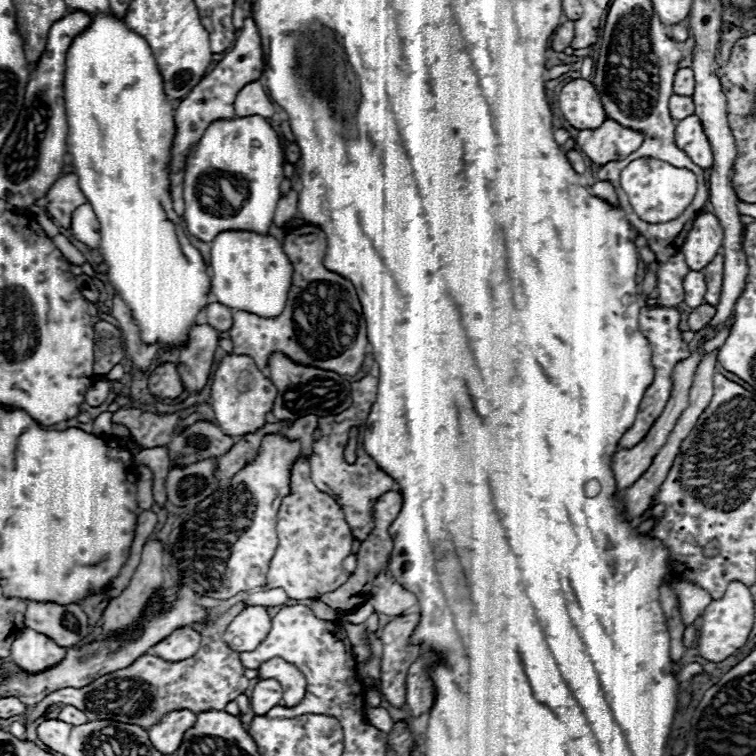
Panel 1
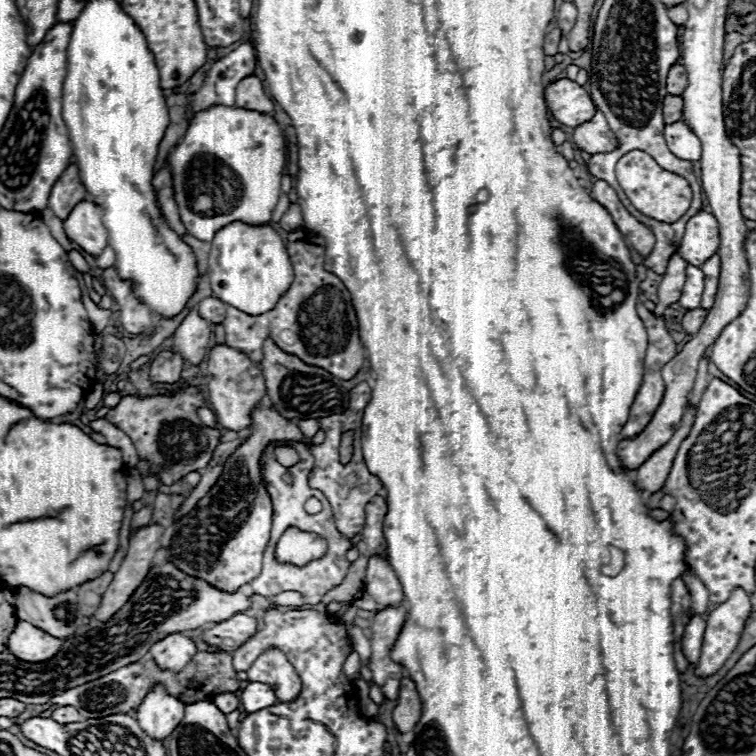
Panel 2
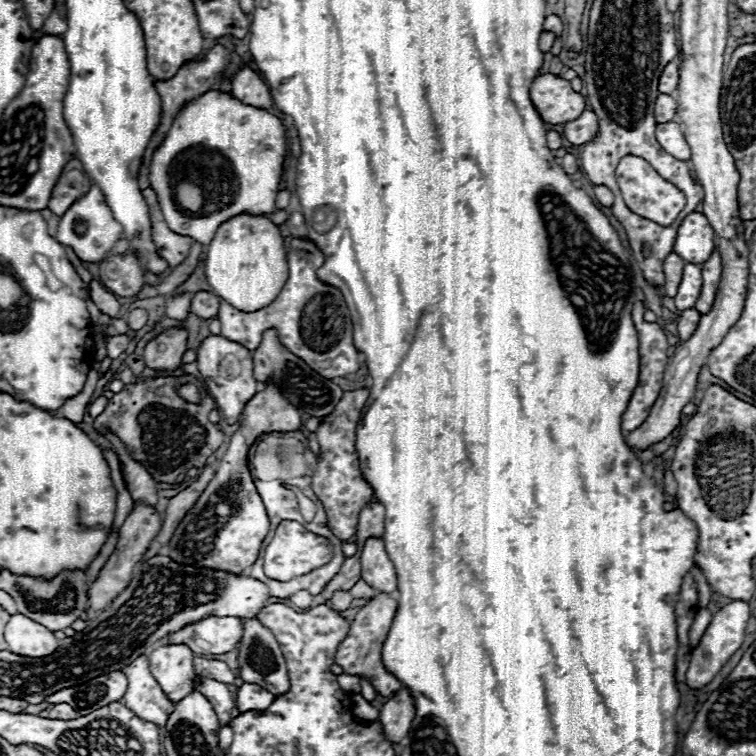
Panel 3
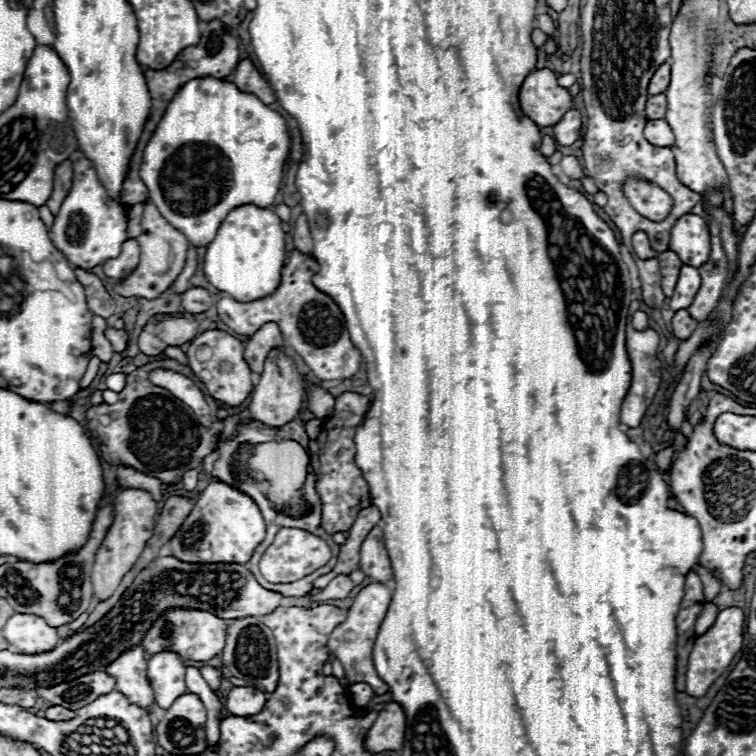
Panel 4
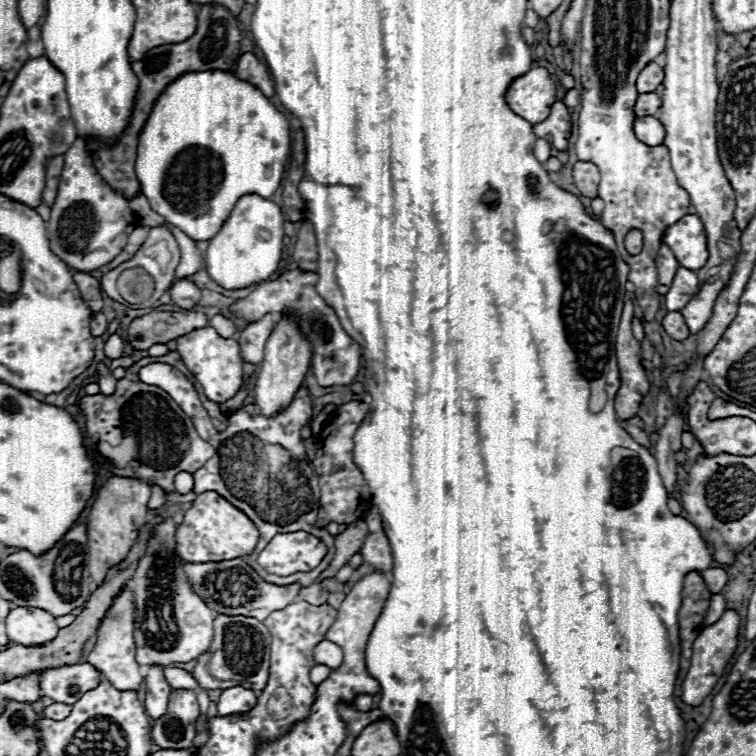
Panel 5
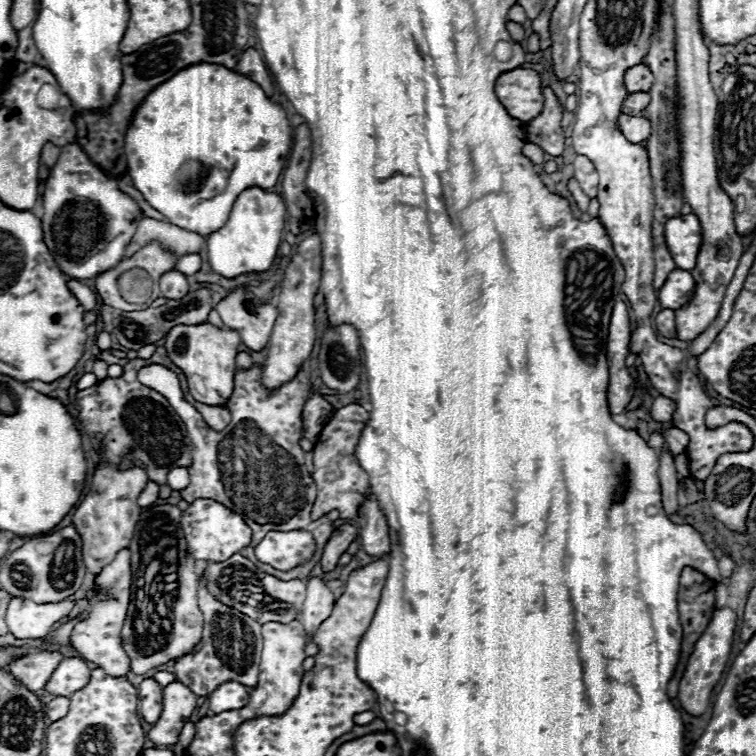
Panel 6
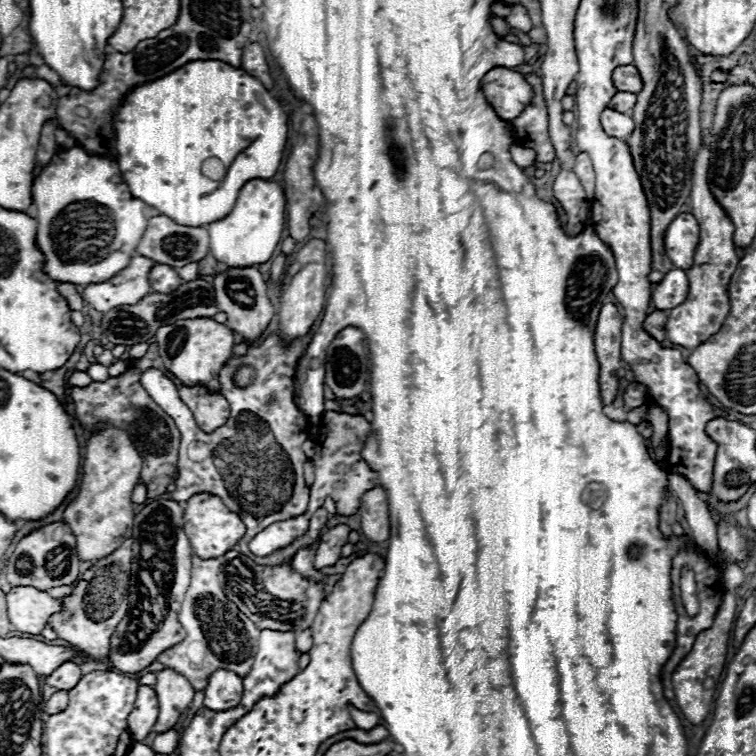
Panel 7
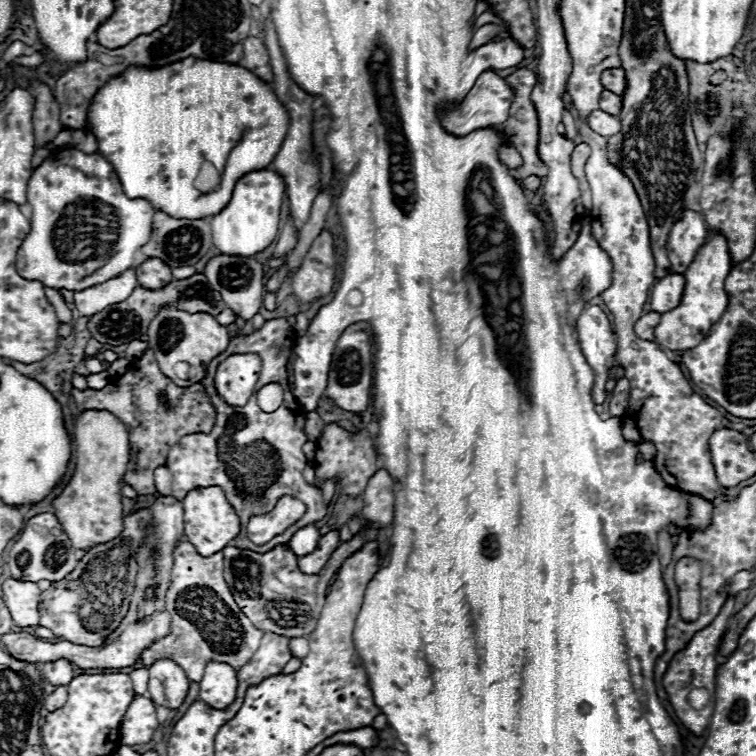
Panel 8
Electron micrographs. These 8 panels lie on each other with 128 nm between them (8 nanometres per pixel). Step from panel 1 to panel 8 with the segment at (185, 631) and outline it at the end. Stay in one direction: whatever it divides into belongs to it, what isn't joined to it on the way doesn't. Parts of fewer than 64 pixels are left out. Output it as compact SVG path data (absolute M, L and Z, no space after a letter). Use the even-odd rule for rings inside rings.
M134 696L128 712L120 722L120 744L138 746L148 744L158 728L154 702L146 696Z

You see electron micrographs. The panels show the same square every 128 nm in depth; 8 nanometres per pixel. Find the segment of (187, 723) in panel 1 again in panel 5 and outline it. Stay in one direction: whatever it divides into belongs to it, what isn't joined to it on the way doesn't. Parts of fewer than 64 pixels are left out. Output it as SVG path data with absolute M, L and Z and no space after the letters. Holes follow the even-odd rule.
M124 586L124 590L116 596L112 602L112 608L108 608L108 616L100 622L100 628L96 632L96 640L92 646L92 652L88 652L86 662L92 664L104 678L108 678L118 690L138 690L142 684L140 666L136 664L136 646L134 646L134 614L132 614L132 592L130 586Z

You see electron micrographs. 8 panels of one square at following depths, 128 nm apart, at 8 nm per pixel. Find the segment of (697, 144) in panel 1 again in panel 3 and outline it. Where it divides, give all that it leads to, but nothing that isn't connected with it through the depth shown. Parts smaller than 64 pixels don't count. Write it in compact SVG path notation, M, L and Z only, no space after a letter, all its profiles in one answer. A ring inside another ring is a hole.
M664 122L656 124L656 140L658 144L672 156L680 160L690 160L690 146L686 144L686 138L680 130L680 124L676 122Z

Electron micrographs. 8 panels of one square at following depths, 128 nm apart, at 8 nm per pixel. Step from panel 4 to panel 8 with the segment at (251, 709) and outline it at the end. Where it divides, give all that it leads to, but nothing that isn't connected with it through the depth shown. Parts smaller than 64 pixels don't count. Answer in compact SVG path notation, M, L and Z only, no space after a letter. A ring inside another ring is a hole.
M208 662L204 668L204 676L200 680L200 700L208 706L222 710L230 706L236 698L236 670L224 662Z

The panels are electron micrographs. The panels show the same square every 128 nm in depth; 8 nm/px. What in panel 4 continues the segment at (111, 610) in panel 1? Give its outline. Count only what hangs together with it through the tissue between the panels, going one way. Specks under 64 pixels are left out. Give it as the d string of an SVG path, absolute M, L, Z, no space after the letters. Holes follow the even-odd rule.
M122 488L114 496L114 508L116 520L112 520L112 528L108 528L108 536L104 536L104 544L100 544L96 550L96 560L92 564L92 590L98 600L108 598L118 588L120 580L134 566L154 532L156 502L152 500L150 492L138 488Z

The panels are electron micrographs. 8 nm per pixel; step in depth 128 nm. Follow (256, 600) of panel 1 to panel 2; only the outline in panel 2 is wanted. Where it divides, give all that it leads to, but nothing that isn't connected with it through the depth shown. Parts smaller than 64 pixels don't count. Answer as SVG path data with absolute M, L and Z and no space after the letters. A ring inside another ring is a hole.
M282 592L278 596L272 596L270 600L276 602L276 604L280 604L280 606L296 606L296 608L300 608L300 606L306 604L304 596L298 594L298 592Z

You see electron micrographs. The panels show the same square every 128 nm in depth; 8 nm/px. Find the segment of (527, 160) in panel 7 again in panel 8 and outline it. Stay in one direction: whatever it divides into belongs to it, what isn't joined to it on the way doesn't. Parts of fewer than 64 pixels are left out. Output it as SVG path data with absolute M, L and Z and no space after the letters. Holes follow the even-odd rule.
M500 146L498 148L498 158L502 164L506 164L510 170L522 166L522 156L512 148L512 146Z

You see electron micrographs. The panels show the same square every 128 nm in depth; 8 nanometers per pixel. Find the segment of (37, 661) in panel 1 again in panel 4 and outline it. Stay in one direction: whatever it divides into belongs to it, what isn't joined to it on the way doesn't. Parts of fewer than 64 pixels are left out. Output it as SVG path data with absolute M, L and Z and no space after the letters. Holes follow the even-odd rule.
M14 614L12 618L8 618L6 626L4 626L4 638L16 646L22 654L40 654L40 652L50 652L56 644L58 644L58 628L52 628L46 624L46 620L42 616L36 614Z

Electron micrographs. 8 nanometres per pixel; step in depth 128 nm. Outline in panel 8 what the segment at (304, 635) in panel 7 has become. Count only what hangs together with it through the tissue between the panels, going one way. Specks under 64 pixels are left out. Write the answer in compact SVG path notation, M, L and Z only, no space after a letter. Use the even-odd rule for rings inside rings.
M294 638L290 644L288 644L288 648L290 648L290 654L292 654L292 658L304 658L306 654L308 654L308 640L306 638Z

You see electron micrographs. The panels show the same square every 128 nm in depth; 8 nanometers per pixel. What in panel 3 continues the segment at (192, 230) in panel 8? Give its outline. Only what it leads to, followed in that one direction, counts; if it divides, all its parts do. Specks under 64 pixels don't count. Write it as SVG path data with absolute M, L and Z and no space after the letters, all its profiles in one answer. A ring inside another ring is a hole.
M136 252L104 258L100 262L100 282L116 296L134 296L144 286L142 264Z

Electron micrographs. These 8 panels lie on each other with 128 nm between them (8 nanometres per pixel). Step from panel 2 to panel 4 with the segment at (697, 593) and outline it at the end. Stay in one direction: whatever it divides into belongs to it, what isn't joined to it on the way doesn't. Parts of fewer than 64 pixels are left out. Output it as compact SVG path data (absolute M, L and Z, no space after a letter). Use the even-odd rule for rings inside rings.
M694 566L692 570L694 570L694 572L700 576L700 580L702 580L704 598L706 598L708 602L714 600L714 598L720 594L720 590L722 590L722 580L716 578L710 570L706 570L706 568L702 568L702 566Z

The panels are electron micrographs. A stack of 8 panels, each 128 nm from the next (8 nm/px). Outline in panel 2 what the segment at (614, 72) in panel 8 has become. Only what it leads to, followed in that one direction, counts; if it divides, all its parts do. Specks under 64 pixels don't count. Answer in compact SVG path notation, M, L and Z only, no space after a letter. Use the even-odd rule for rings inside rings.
M674 64L666 76L666 88L668 88L668 94L674 94L674 96L680 96L686 88L688 80L686 80L686 68L682 64Z

